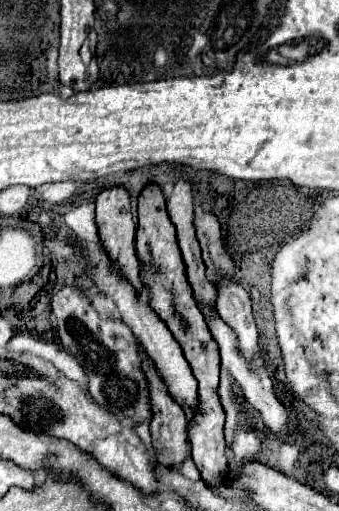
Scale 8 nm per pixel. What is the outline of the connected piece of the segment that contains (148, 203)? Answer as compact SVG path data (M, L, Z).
M156 184L146 186L138 198L138 222L140 226L136 232L136 252L142 262L142 272L150 300L148 304L180 342L184 356L198 380L198 414L194 414L194 418L188 422L192 458L204 482L224 484L224 478L228 476L228 460L224 454L224 410L217 392L220 375L218 344L214 344L214 338L206 328L206 320L192 298L192 288L186 280L186 266L176 242L176 228L166 212L164 194Z

